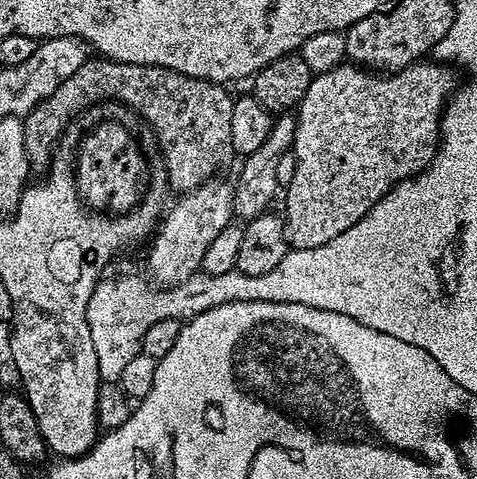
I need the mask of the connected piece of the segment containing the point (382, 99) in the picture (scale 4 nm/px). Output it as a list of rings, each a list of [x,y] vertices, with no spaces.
[[[418,61],[412,63],[410,67],[404,67],[401,71],[392,73],[374,73],[361,65],[342,65],[322,75],[314,75],[307,93],[295,108],[297,128],[292,150],[295,157],[295,177],[291,177],[289,185],[283,191],[283,199],[285,195],[285,211],[283,210],[285,233],[292,250],[319,249],[319,245],[327,245],[327,241],[335,241],[335,237],[339,237],[339,233],[347,233],[347,229],[351,229],[351,225],[355,225],[355,221],[363,218],[395,184],[400,183],[402,179],[413,178],[425,170],[430,161],[437,156],[437,144],[441,137],[441,112],[445,109],[447,96],[451,91],[451,86],[449,87],[450,68],[437,61],[425,62],[429,61]]]

